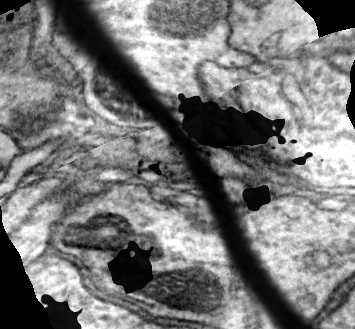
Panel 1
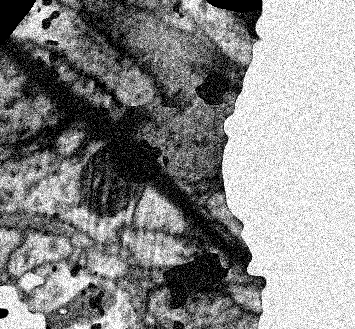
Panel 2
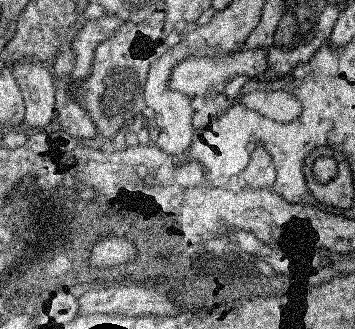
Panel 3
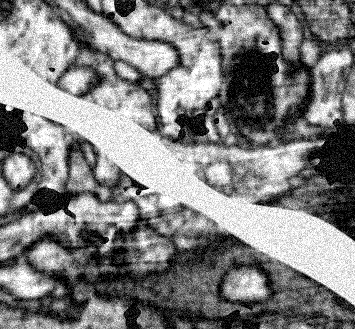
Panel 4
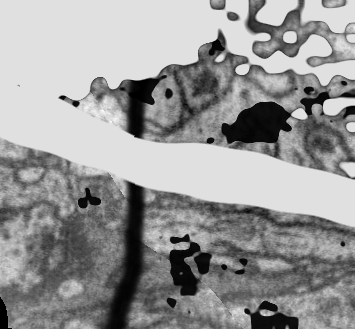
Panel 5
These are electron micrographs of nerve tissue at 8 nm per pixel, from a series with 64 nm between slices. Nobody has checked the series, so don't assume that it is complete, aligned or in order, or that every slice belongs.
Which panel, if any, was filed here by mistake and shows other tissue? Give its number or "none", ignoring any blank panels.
1

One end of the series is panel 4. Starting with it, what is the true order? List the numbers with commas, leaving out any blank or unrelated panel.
4, 3, 5, 2

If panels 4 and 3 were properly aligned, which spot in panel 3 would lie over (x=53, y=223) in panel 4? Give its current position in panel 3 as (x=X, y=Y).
(x=285, y=211)

